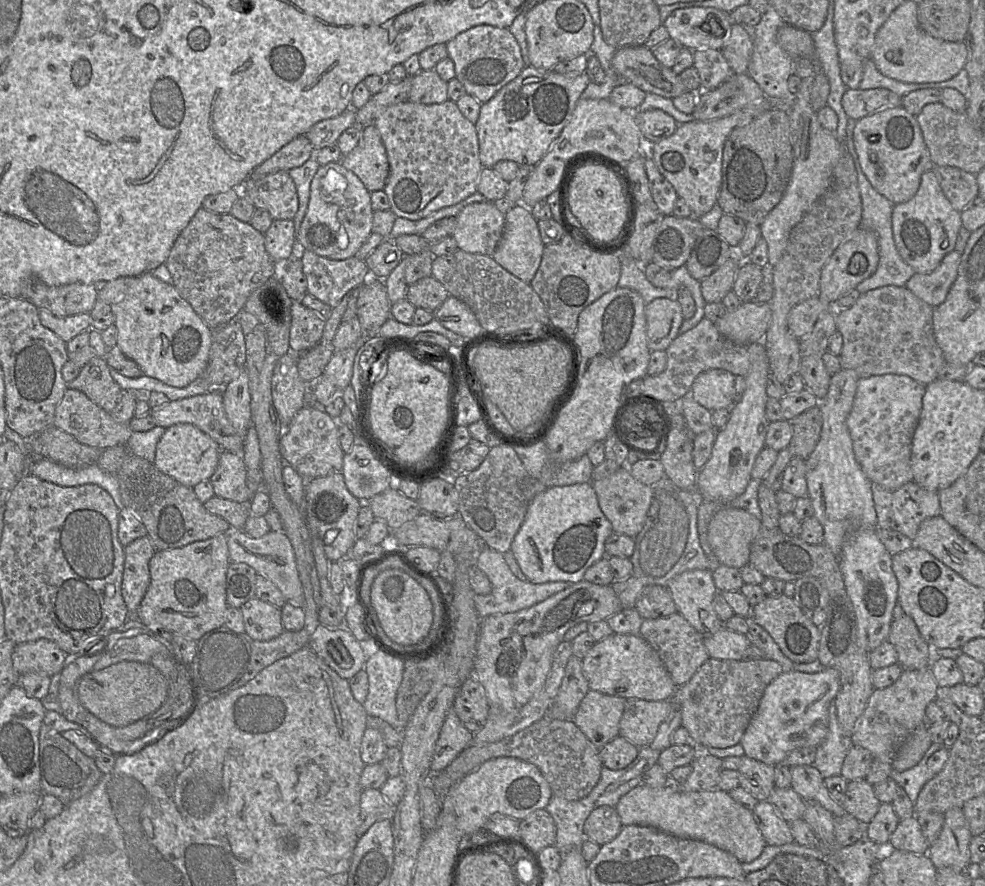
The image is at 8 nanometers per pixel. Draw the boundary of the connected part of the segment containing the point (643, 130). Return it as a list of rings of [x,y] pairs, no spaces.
[[[660,109],[634,113],[636,124],[646,146],[666,139],[678,127],[676,120]]]

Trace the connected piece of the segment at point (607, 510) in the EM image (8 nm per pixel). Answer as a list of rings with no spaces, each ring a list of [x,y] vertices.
[[[619,467],[617,471],[608,477],[591,483],[597,495],[599,507],[611,522],[613,532],[634,538],[641,531],[645,523],[653,497],[653,487],[636,480],[630,474],[628,467]]]

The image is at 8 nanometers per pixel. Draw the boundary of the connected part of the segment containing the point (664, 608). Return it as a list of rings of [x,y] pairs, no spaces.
[[[646,585],[634,608],[643,619],[666,617],[677,612],[670,591],[661,585]]]

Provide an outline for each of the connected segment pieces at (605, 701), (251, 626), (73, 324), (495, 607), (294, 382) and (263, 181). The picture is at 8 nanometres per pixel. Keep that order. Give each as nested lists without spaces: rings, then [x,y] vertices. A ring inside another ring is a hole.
[[[589,690],[580,702],[573,722],[600,750],[619,735],[626,699]]]
[[[252,598],[240,608],[244,633],[250,640],[271,640],[283,631],[281,607]]]
[[[39,309],[40,323],[54,332],[65,343],[85,330],[91,329],[90,313],[57,317],[49,311]]]
[[[490,547],[482,549],[476,566],[486,574],[492,586],[489,594],[475,594],[474,596],[475,608],[482,619],[492,614],[513,613],[529,608],[566,589],[571,584],[567,582],[531,583],[522,581],[511,572],[503,554]]]
[[[286,353],[277,361],[271,379],[273,405],[283,427],[304,407],[305,385],[298,373],[297,355]]]
[[[281,170],[258,180],[248,177],[239,190],[255,208],[268,211],[273,220],[293,220],[297,212],[297,190],[288,171]]]

